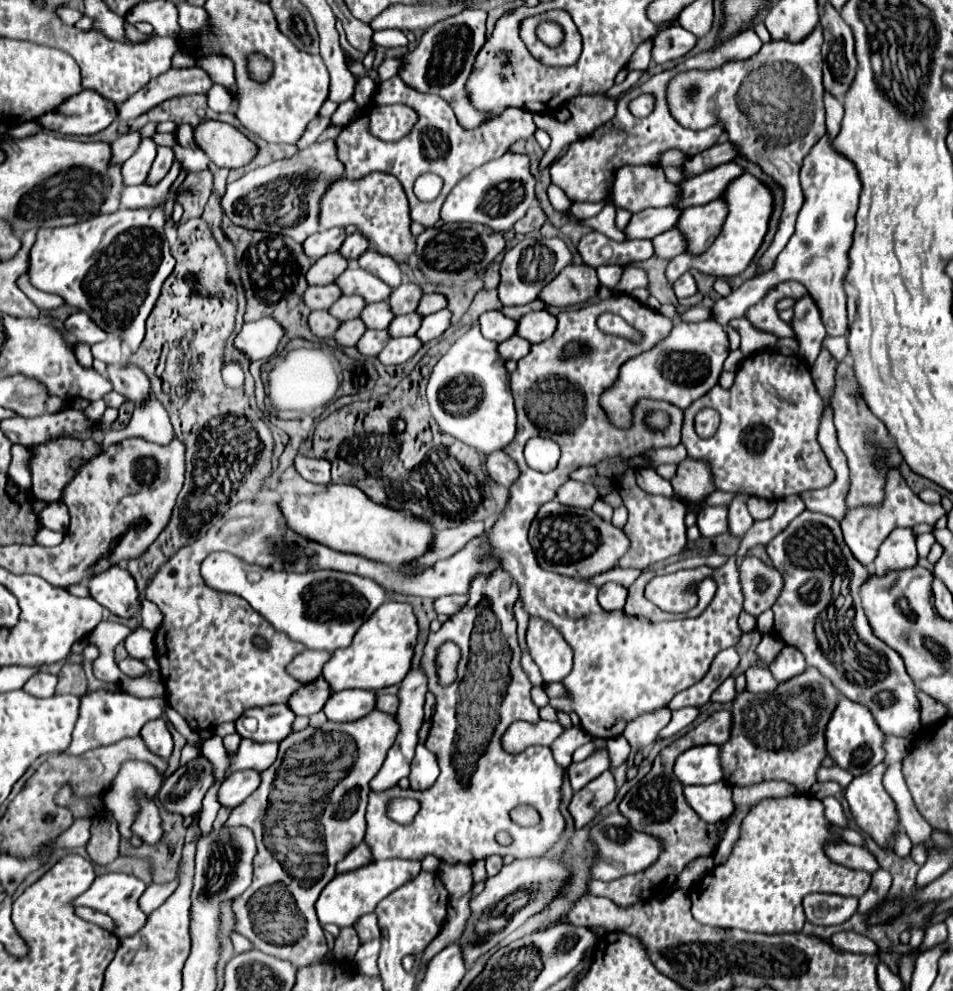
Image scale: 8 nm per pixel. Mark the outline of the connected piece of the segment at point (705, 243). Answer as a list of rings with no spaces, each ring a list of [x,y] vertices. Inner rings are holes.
[[[721,198],[703,206],[685,208],[677,226],[687,236],[689,242],[687,250],[699,254],[705,248],[709,248],[709,244],[719,236],[725,218],[727,218],[727,204]]]

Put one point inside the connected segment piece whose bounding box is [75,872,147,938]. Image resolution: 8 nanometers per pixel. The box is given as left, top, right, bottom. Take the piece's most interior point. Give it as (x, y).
(116, 894)

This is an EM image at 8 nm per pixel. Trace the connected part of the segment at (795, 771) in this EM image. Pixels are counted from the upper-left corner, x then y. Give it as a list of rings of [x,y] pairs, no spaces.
[[[807,668],[803,674],[781,682],[773,692],[739,692],[731,710],[731,736],[719,746],[723,780],[729,786],[783,780],[795,784],[801,792],[809,792],[817,782],[821,762],[827,758],[825,728],[839,696],[841,692],[817,668]]]

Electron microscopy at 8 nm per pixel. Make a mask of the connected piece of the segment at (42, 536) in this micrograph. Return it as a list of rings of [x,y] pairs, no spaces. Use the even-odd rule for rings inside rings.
[[[41,528],[39,536],[37,536],[37,542],[41,546],[57,546],[57,544],[61,544],[61,540],[63,540],[63,534],[61,532],[53,532],[49,528]]]

